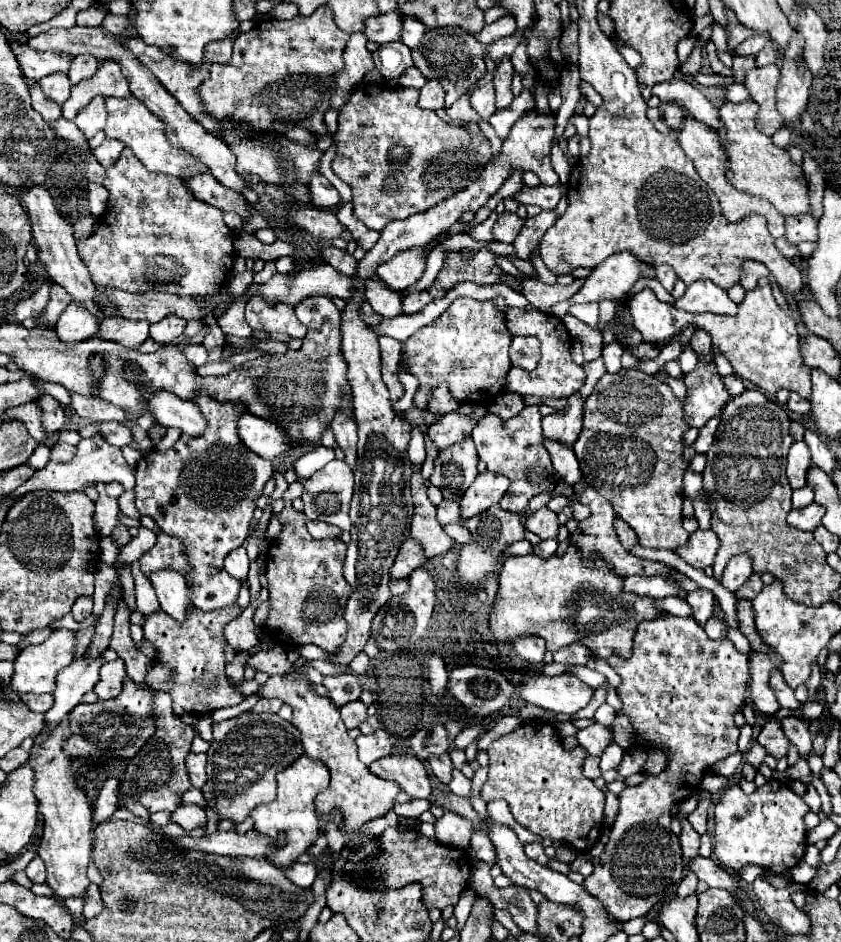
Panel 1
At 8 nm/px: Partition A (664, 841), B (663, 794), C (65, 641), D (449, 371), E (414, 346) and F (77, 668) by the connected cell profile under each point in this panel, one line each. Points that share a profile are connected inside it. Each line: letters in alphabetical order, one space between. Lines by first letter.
A B
C
D E
F

